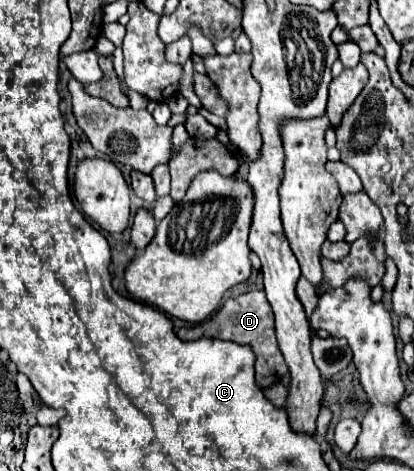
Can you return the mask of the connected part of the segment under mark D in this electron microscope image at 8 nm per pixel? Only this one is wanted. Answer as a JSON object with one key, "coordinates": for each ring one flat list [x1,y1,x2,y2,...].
{"coordinates":[[252,291,236,299,228,299,210,319,194,327,178,329,178,337,184,341,194,341,200,337,216,337,216,339,228,339,240,345,250,345,256,353,256,383,258,387,264,387,264,389,278,383,288,373,288,365,278,349,276,335,274,335,274,313,264,291]]}

